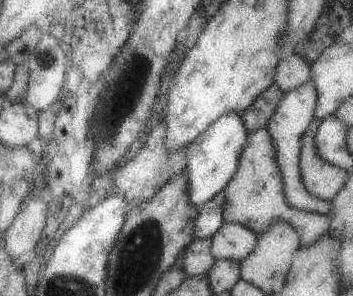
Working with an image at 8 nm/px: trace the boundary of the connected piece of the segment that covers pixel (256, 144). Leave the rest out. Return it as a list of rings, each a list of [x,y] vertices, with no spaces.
[[[266,128],[248,134],[248,138],[240,150],[238,168],[236,168],[234,176],[228,180],[228,184],[224,186],[222,196],[224,196],[224,206],[222,206],[224,224],[244,226],[258,236],[264,230],[268,230],[272,224],[286,222],[300,236],[300,248],[308,248],[310,244],[324,238],[328,232],[328,216],[306,214],[302,210],[294,210],[284,200],[282,176],[280,176],[280,170],[276,166],[276,154],[274,154],[272,138],[268,136]]]

